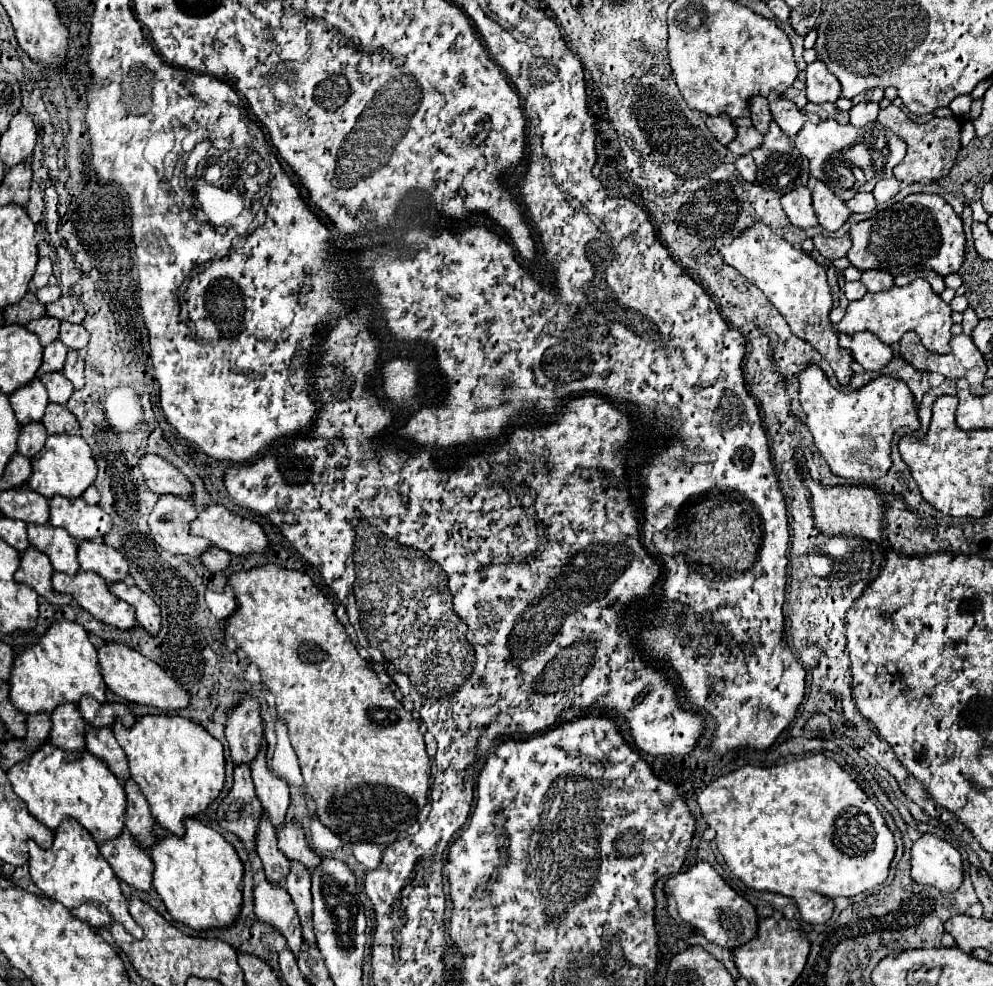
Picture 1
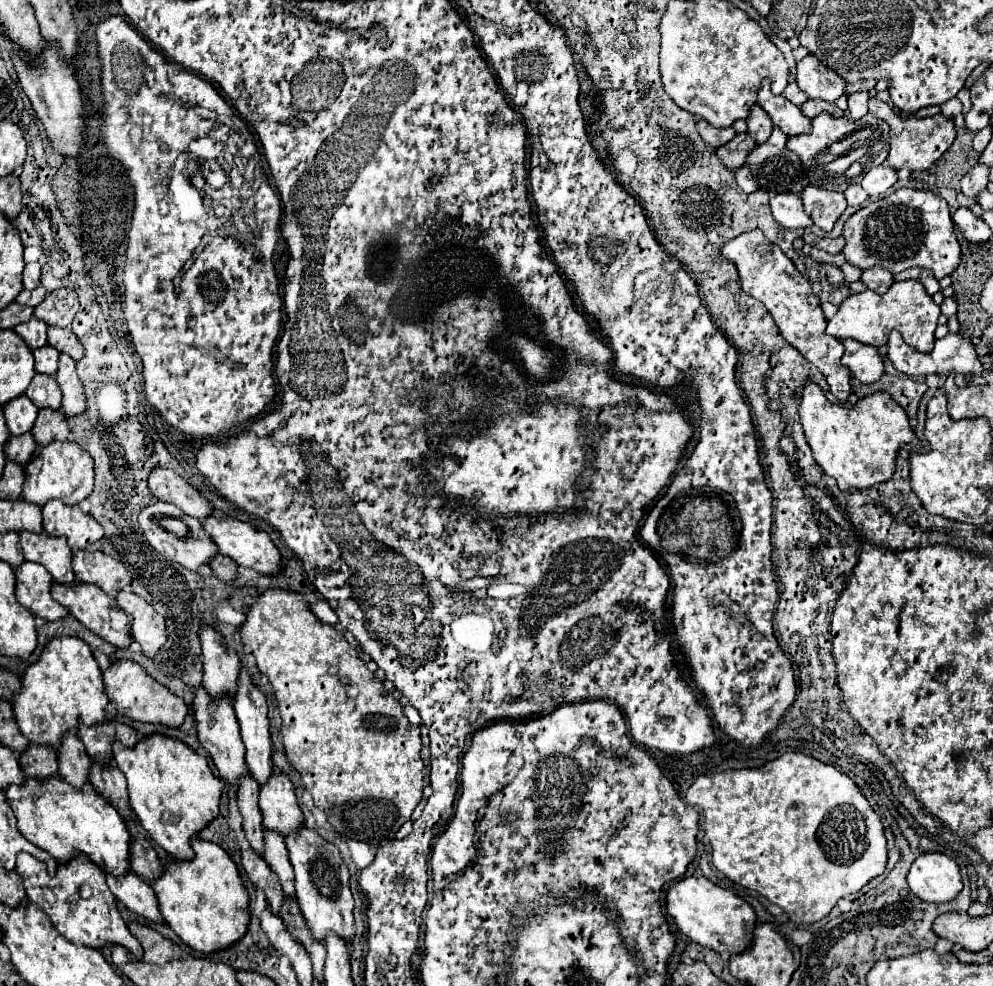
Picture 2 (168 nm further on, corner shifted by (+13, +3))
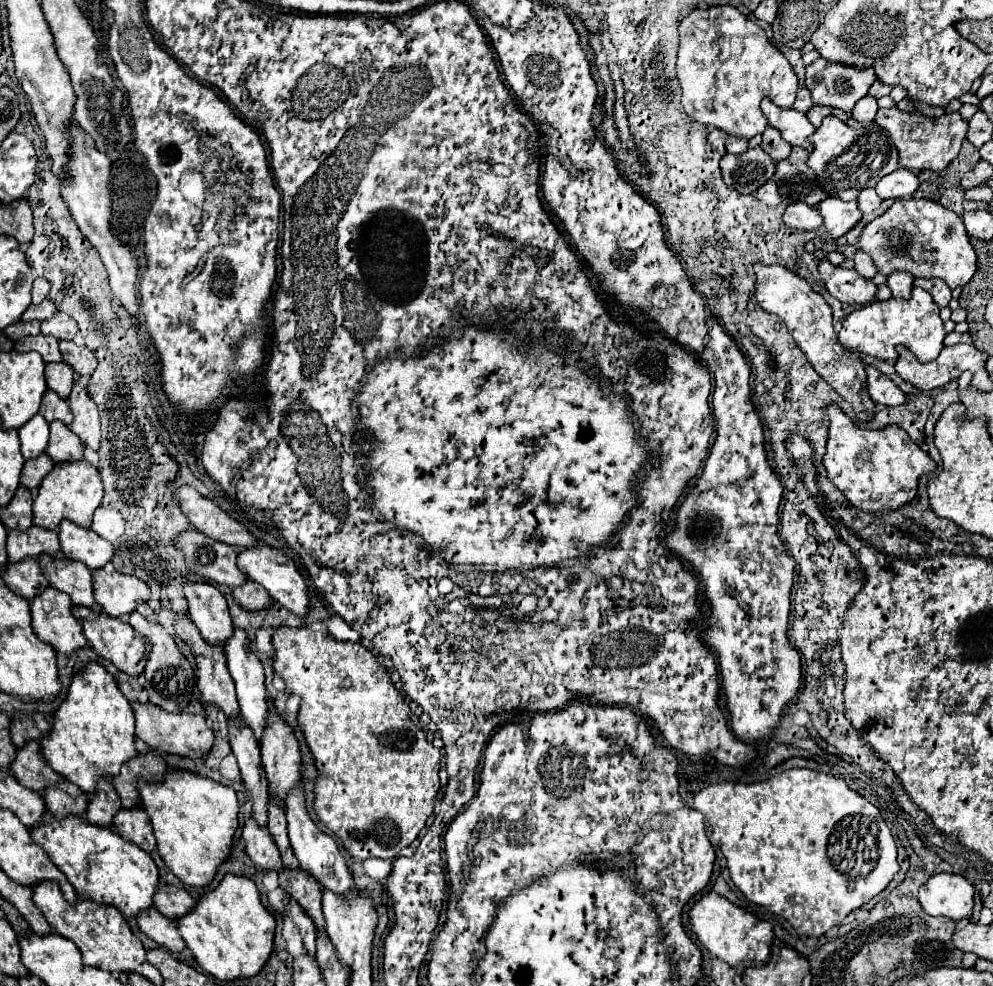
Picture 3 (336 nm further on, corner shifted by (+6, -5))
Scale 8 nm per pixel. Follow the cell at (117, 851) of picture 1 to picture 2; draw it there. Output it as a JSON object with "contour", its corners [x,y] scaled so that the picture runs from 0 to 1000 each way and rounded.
{"contour":[[[127,886],[125,890],[113,890],[107,888],[107,895],[111,899],[111,905],[135,927],[151,933],[151,935],[163,935],[163,927],[159,923],[159,913],[155,909],[153,899],[149,899],[143,890],[137,886]]]}

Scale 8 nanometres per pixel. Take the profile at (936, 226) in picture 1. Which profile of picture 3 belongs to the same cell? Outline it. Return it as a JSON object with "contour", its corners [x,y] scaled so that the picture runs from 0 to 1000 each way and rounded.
{"contour":[[[903,203],[891,217],[869,231],[865,252],[879,262],[883,276],[891,280],[909,274],[921,282],[948,282],[958,294],[972,290],[984,270],[984,260],[976,247],[968,219],[942,203]]]}

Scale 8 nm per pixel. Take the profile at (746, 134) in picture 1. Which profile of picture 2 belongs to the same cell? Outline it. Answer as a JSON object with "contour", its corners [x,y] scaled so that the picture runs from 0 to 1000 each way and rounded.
{"contour":[[[743,136],[739,142],[725,148],[721,152],[721,158],[733,172],[741,174],[743,170],[747,170],[751,166],[751,158],[759,152],[759,148],[761,148],[761,144],[755,140],[755,136]]]}

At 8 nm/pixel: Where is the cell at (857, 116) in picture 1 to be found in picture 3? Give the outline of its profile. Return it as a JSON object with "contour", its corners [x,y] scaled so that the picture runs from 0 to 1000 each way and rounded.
{"contour":[[[871,97],[867,99],[861,110],[857,112],[857,118],[863,122],[863,124],[879,124],[883,116],[883,101],[877,99],[877,97]]]}

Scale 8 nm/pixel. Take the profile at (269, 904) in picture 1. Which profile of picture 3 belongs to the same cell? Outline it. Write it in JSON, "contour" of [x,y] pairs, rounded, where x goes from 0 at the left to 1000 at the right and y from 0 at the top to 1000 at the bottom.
{"contour":[[[255,830],[249,832],[245,838],[245,852],[247,852],[247,864],[255,872],[257,878],[269,882],[285,882],[285,874],[281,868],[279,858],[275,858],[275,852],[271,850],[269,840],[261,840]]]}

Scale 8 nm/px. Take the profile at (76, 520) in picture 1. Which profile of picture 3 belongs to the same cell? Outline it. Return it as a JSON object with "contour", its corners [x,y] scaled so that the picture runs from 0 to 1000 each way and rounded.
{"contour":[[[69,527],[59,531],[59,552],[67,566],[80,568],[92,578],[104,576],[114,566],[114,552],[104,548],[92,535],[82,535]]]}

